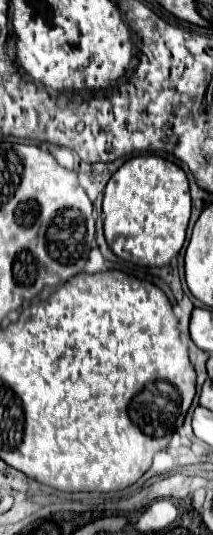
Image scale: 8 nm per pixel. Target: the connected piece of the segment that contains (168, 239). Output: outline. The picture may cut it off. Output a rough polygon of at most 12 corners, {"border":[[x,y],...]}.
{"border":[[160,156],[124,162],[104,190],[112,252],[166,266],[190,188]]}

